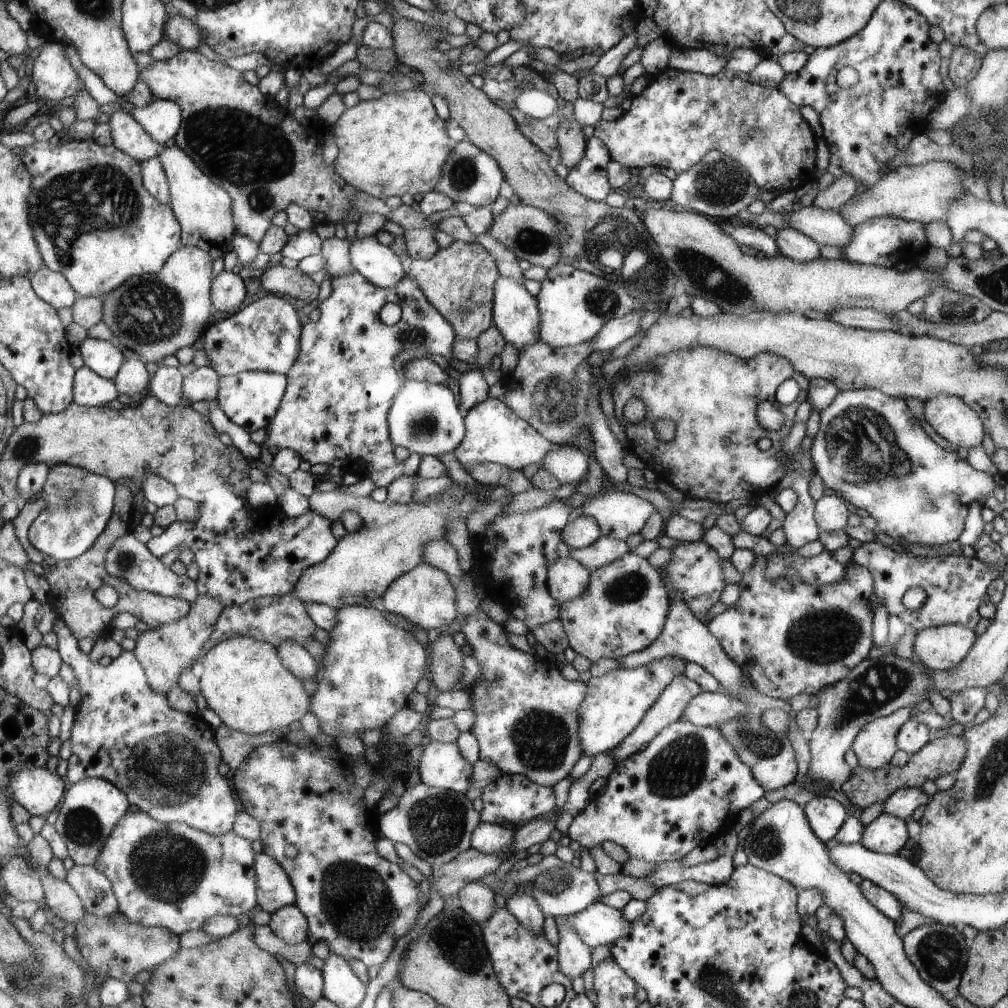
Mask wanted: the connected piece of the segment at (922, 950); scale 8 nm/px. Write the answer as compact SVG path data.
M925 923L903 937L903 947L912 964L918 969L920 978L941 995L959 987L967 965L969 946L964 942L963 934L955 926Z

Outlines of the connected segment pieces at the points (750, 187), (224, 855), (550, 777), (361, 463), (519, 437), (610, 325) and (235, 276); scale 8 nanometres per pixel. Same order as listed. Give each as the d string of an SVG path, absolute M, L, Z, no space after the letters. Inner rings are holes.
M722 151L707 152L703 159L689 169L677 173L673 180L670 204L678 209L700 213L711 220L729 220L746 209L751 202L770 202L776 195L758 188L751 174L740 163Z
M136 811L127 812L115 824L93 865L111 880L119 912L129 921L147 927L162 927L180 935L188 930L200 929L205 920L216 914L242 916L258 906L257 878L254 878L256 855L250 840L238 836L233 830L212 835L184 823L164 824L145 812Z
M481 610L466 618L463 623L460 623L460 630L464 633L465 642L470 644L470 648L472 649L471 656L476 658L476 662L479 663L480 670L482 670L482 673L477 680L470 683L467 687L462 687L462 689L465 689L466 692L468 692L471 698L469 709L474 713L475 722L469 731L473 734L479 744L480 759L493 764L496 768L500 769L504 775L522 775L528 777L531 781L535 781L536 784L544 785L545 787L553 787L558 781L570 776L572 770L575 768L575 764L578 763L583 756L580 728L582 704L587 695L587 683L581 680L568 680L568 678L564 678L564 674L558 670L557 663L552 662L552 665L549 665L549 661L534 658L534 656L515 648L508 641L509 632L505 628L505 625L495 622L490 618L488 613L485 614Z
M352 271L351 273L331 277L332 291L329 298L321 302L317 302L320 309L320 318L317 322L310 322L304 325L302 338L300 339L299 356L293 367L287 374L287 390L280 403L279 410L276 411L275 418L271 420L271 424L266 429L266 440L264 440L262 447L266 448L270 454L282 449L292 449L301 460L308 460L313 464L328 464L328 466L336 466L340 468L345 475L348 473L355 474L360 478L369 478L377 487L384 486L386 488L393 480L402 475L416 475L419 470L420 459L413 456L408 458L405 463L396 462L394 457L394 442L391 440L390 428L387 423L388 411L391 410L392 403L394 403L395 396L399 394L399 390L406 383L406 376L403 372L404 367L409 365L409 362L414 358L424 357L427 354L438 354L438 356L445 356L450 359L452 356L452 347L455 344L455 338L458 336L455 333L454 326L438 311L438 309L427 299L425 292L417 283L416 279L411 276L406 276L400 280L396 286L390 288L380 288L378 285L369 281L362 273ZM388 302L398 304L402 310L400 321L394 326L386 326L380 320L380 309Z
M488 397L468 411L467 436L454 454L464 470L468 466L485 462L496 462L512 470L522 470L528 464L539 465L544 456L556 448L522 417L516 416L504 401Z
M629 313L620 318L610 320L600 330L592 340L588 340L591 349L594 352L606 352L610 351L615 346L618 346L624 340L634 336L640 326L642 315L639 313Z
M221 270L211 284L212 304L220 317L234 314L244 306L245 279L238 270Z

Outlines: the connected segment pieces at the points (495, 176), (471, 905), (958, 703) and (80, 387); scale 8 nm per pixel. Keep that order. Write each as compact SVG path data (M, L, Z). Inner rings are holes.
M464 140L456 143L455 150L451 152L441 173L441 180L434 191L452 197L455 204L467 202L475 207L487 207L499 198L500 188L505 179L503 169L491 153L472 144L471 141Z
M482 881L469 882L459 890L457 904L479 925L484 924L496 907L494 891Z
M967 688L957 695L952 695L948 700L951 704L951 715L957 723L969 724L976 714L986 706L985 688Z
M86 365L76 370L75 401L77 405L99 407L117 405L119 392L112 379L90 370Z

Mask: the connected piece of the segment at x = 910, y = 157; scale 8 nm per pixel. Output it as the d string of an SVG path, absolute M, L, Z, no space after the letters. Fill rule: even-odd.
M927 134L916 135L906 148L895 154L888 162L891 170L903 166L918 166L932 161L952 161L964 170L972 170L973 159L958 146L940 146Z

